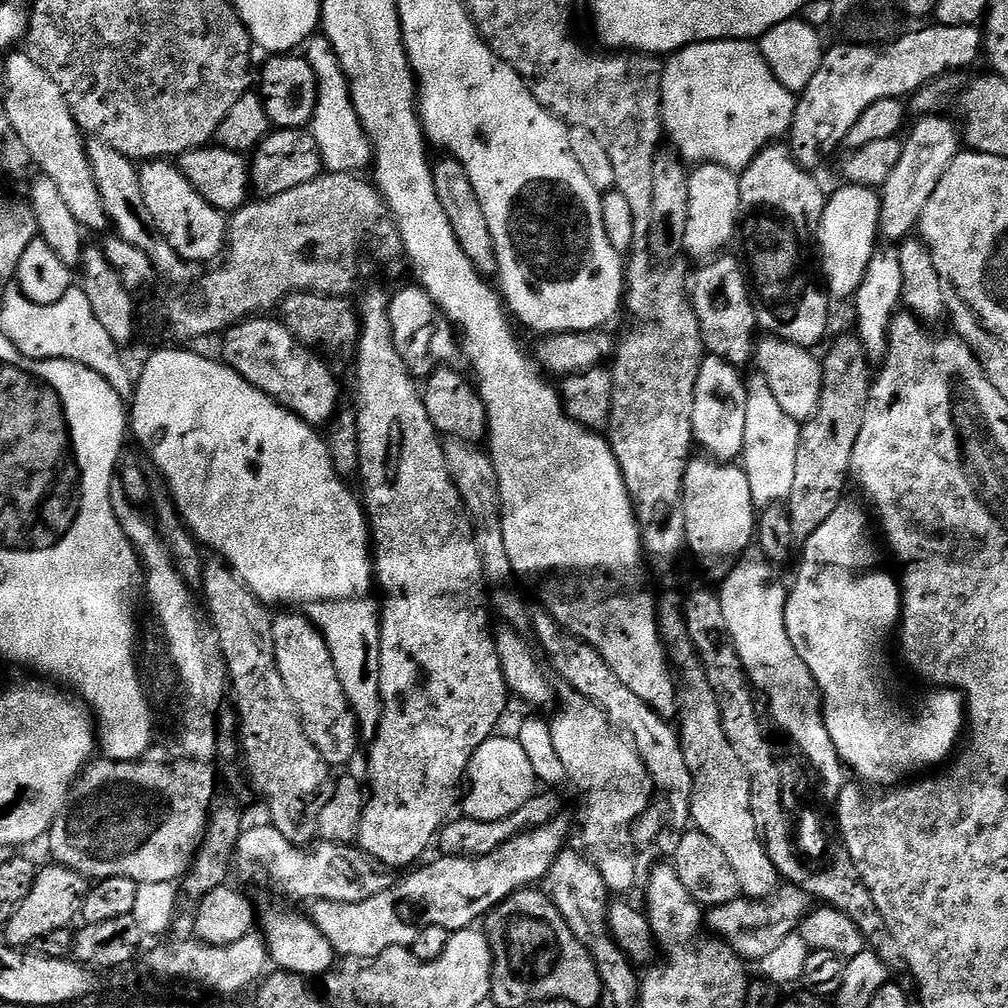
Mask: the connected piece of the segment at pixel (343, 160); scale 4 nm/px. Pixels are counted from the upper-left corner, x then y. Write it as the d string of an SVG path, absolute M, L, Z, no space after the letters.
M323 34L313 35L307 41L306 59L316 75L318 82L318 102L312 115L310 131L314 142L318 142L320 157L324 168L330 172L351 172L364 170L373 163L372 146L352 105L352 95L348 92L348 82L344 79L344 72L340 69L338 58L332 49L332 43Z

